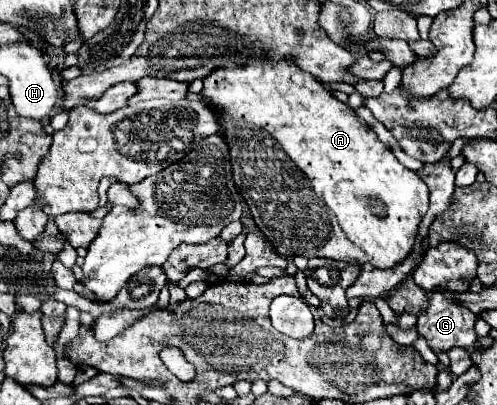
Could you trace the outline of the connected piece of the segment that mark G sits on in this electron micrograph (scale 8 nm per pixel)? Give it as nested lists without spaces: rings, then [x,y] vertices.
[[[433,290],[427,296],[427,310],[419,314],[417,332],[423,336],[435,354],[447,352],[453,346],[471,348],[477,340],[473,330],[475,314],[465,306],[455,304],[443,290]]]

